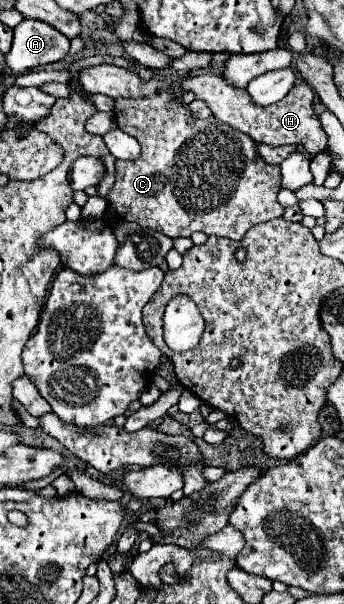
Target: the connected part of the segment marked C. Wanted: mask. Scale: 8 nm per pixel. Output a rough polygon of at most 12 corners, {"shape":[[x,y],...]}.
{"shape":[[175,95],[115,99],[107,195],[171,239],[281,217],[281,167]]}

